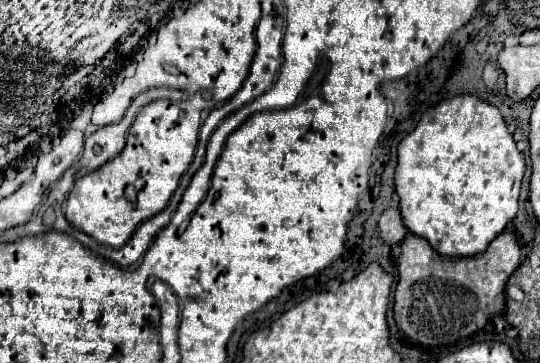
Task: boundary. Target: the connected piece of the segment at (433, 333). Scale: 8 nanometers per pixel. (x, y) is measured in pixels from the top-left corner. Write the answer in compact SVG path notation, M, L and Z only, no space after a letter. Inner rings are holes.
M503 231L487 251L467 259L439 257L425 239L407 235L397 259L399 283L395 289L393 319L397 329L421 347L445 347L483 329L491 315L505 309L505 283L521 263L519 243L513 233Z

